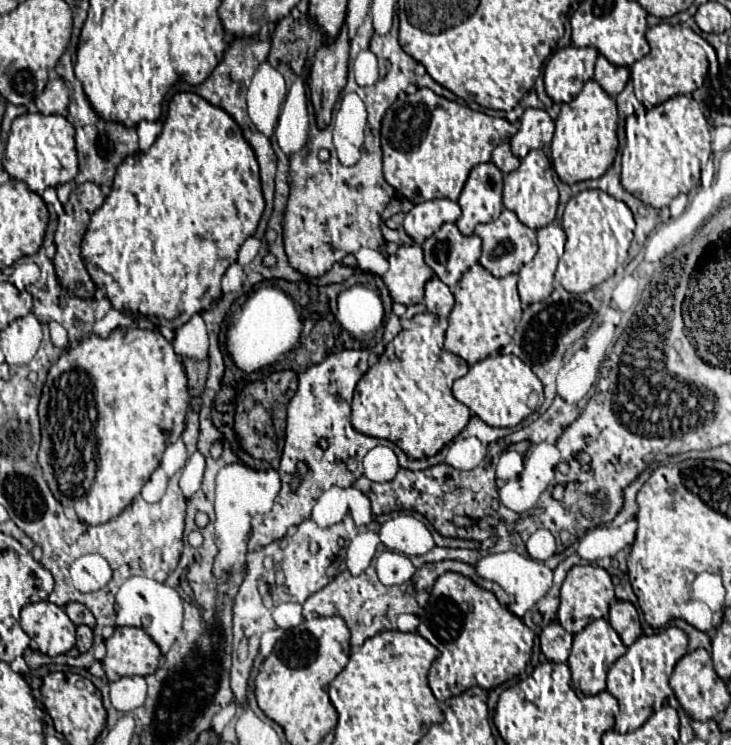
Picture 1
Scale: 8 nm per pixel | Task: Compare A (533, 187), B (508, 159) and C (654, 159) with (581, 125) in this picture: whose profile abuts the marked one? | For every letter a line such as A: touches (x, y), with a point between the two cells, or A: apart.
A: touches (550, 159)
B: apart
C: touches (618, 122)

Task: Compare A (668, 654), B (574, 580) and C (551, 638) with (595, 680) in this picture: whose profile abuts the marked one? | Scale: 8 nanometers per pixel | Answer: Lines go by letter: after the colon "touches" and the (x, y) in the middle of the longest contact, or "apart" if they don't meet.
A: touches (611, 665)
B: touches (588, 624)
C: touches (570, 648)

